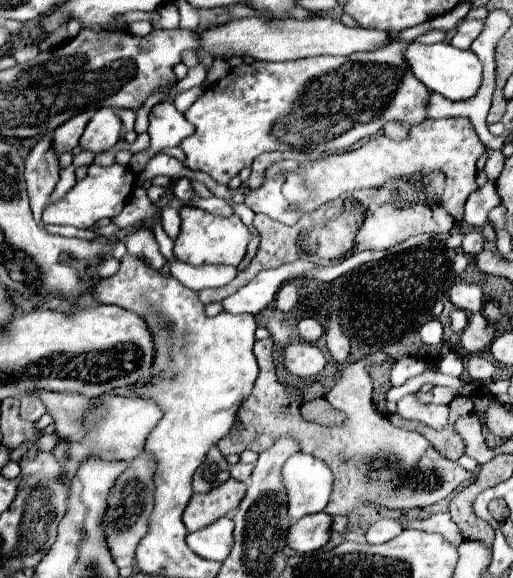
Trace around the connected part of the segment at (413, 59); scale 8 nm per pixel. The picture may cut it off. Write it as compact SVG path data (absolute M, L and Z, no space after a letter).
M410 43L406 47L406 59L408 65L412 65L414 75L432 91L444 95L450 101L464 101L476 95L476 91L482 85L482 61L472 53L464 49L456 49L450 43L434 43L434 45L422 45L422 43Z

